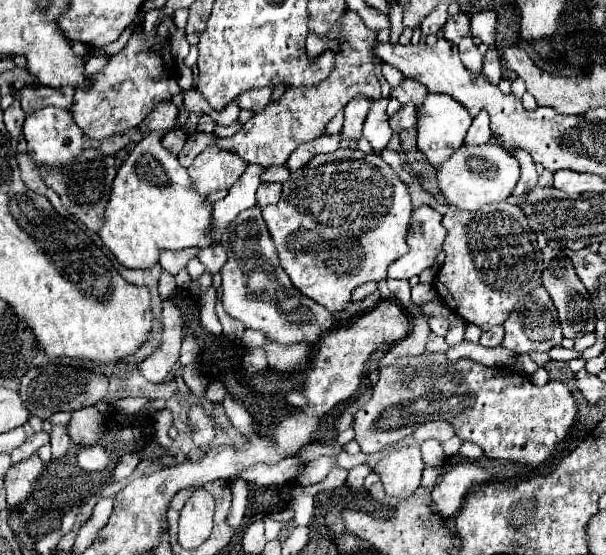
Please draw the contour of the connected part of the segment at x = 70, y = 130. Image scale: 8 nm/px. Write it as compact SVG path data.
M46 106L40 110L34 110L24 120L24 138L28 142L28 152L32 154L36 166L48 166L48 168L62 168L68 166L82 150L84 150L84 134L76 126L72 114L62 108Z

